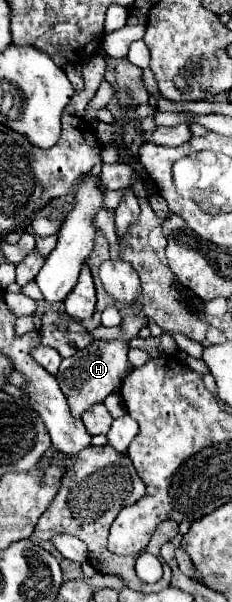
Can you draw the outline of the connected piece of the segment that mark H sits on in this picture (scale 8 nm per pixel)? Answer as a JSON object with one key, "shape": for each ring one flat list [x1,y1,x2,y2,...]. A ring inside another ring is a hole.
{"shape":[[129,315,121,323,121,327,123,327,123,337,121,339,115,339,115,341,97,341,89,349,79,351,77,355,61,361,61,367,59,367,59,371,57,371,55,377,57,377,57,383,59,383,61,391,63,391,63,395,67,397,71,415,75,419,79,419,91,405,103,403,103,399,109,393,113,393,115,387,121,385,121,379,125,379,125,375,131,371,131,365,127,361,127,351,129,351,127,341,133,339,133,337,137,337,137,333,139,333,139,329,143,325,147,325,145,317]]}

